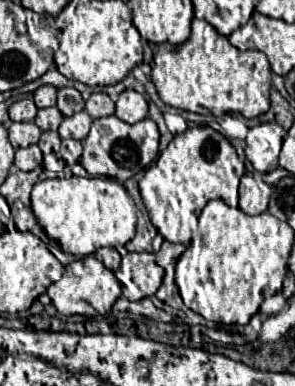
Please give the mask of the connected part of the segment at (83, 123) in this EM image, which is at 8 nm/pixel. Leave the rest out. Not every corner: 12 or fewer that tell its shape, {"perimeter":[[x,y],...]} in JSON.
{"perimeter":[[87,112],[63,118],[61,138],[83,140],[91,128]]}

